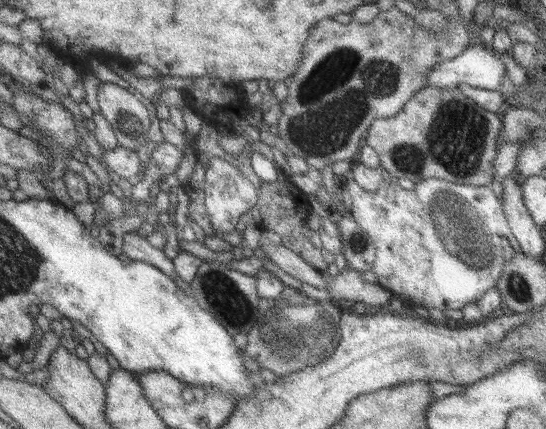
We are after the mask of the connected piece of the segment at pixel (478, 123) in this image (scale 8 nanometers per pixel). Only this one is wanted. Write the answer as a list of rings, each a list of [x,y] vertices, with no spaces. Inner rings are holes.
[[[432,86],[422,87],[417,90],[412,96],[402,105],[402,108],[388,118],[375,118],[362,139],[362,143],[368,145],[378,156],[379,166],[385,171],[386,177],[395,176],[396,178],[407,178],[413,183],[426,178],[439,178],[446,182],[460,183],[461,185],[475,186],[490,186],[495,183],[492,179],[492,161],[496,157],[496,151],[499,144],[499,131],[501,130],[500,118],[496,113],[488,112],[484,108],[480,108],[471,100],[468,100],[457,88],[452,90],[440,90],[440,88],[432,88]]]

